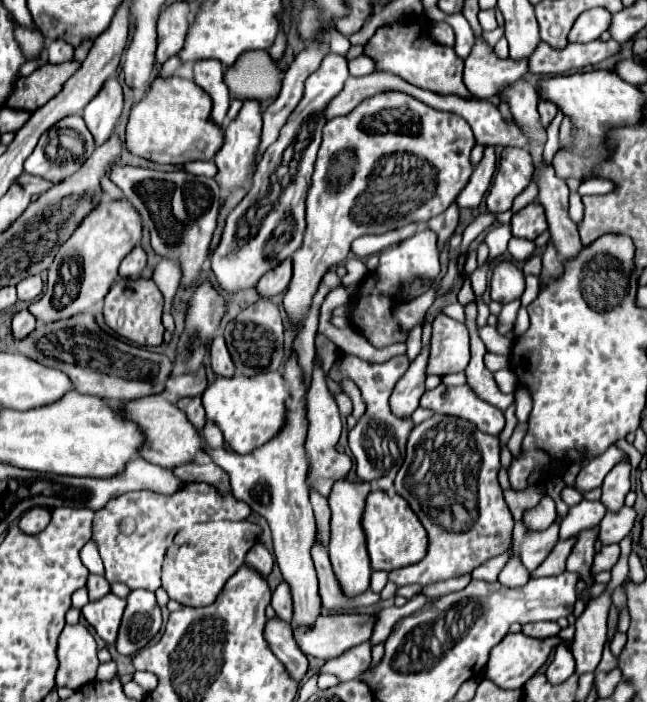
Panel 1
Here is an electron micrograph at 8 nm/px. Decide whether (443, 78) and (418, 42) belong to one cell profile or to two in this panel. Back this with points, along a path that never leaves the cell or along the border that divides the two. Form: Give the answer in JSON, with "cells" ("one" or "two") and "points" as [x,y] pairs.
{"cells":"one","points":[[424,68]]}

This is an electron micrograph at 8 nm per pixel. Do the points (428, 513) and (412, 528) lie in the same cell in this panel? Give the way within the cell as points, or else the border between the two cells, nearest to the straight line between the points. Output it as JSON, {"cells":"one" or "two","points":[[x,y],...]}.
{"cells":"two","points":[[404,567],[420,562],[427,555],[428,534],[417,514],[409,506],[409,503],[395,492]]}

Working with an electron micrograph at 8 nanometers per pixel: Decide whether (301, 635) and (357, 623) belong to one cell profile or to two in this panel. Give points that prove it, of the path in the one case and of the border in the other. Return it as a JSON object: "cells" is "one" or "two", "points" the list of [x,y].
{"cells":"one","points":[[318,641]]}

